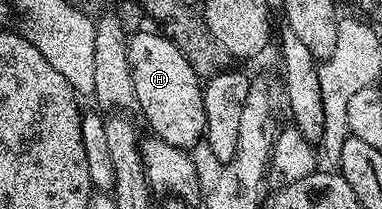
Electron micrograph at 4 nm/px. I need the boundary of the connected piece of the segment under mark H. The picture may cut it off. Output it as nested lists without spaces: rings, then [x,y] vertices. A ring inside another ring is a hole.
[[[139,30],[129,37],[126,53],[134,70],[134,89],[138,95],[138,108],[146,115],[155,137],[183,150],[203,139],[206,131],[203,85],[200,77],[188,66],[188,58],[176,50],[173,42],[157,31]]]

